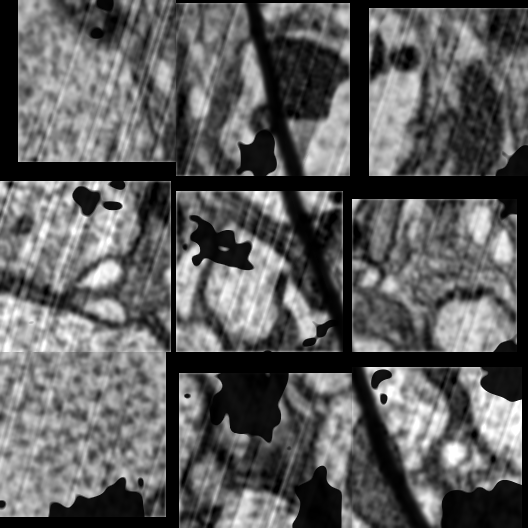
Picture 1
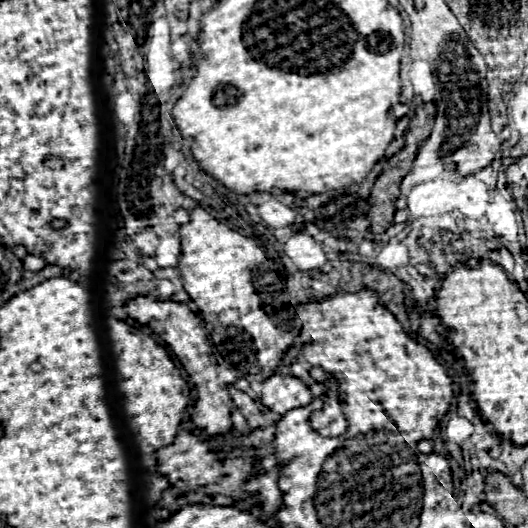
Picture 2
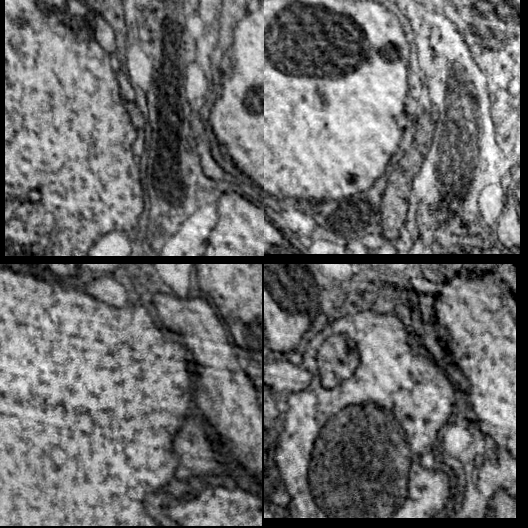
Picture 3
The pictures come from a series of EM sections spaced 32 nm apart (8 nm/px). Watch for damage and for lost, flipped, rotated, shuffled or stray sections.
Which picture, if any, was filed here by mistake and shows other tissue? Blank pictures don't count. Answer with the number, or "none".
none

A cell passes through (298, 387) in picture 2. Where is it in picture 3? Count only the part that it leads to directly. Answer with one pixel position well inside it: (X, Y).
(281, 377)

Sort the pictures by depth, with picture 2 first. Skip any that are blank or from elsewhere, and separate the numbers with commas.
2, 1, 3

